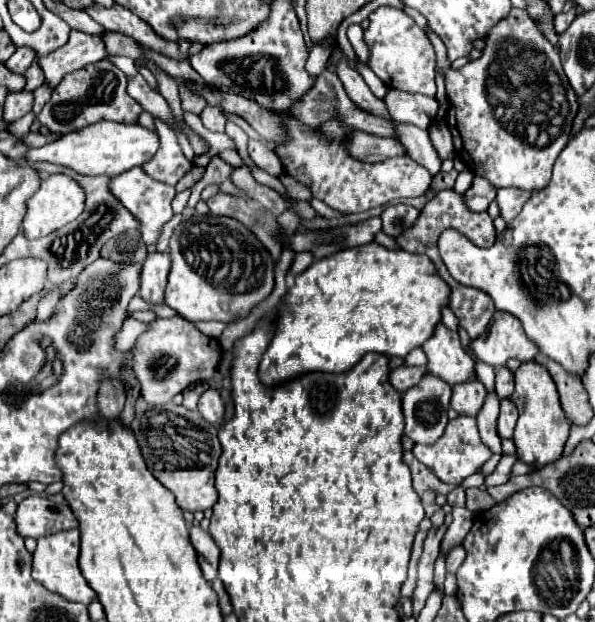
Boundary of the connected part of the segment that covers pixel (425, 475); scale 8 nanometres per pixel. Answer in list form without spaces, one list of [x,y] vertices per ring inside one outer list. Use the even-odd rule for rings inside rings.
[[[404,452],[404,462],[408,464],[408,468],[410,468],[410,472],[412,472],[414,490],[416,490],[418,494],[422,494],[422,492],[428,490],[428,488],[432,488],[432,490],[436,490],[438,494],[444,494],[444,496],[446,496],[448,492],[452,492],[454,486],[440,482],[440,480],[432,474],[430,468],[422,466],[422,462],[418,462],[418,460],[414,458],[412,452]]]

